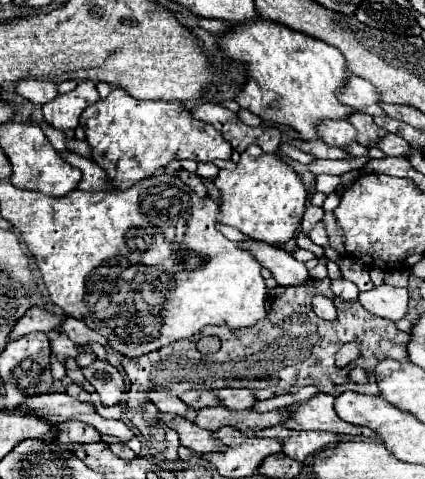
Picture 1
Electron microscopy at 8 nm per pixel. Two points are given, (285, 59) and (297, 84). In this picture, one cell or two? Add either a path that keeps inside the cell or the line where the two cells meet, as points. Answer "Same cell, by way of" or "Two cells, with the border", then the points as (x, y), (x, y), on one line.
Same cell, by way of (283, 68), (291, 88)

